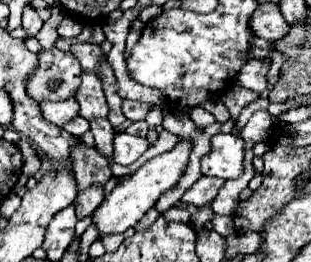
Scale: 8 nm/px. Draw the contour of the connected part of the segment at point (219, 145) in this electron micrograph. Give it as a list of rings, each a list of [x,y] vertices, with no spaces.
[[[215,134],[211,138],[211,152],[201,158],[201,170],[205,176],[217,176],[223,180],[239,178],[243,174],[245,142],[239,134]]]

